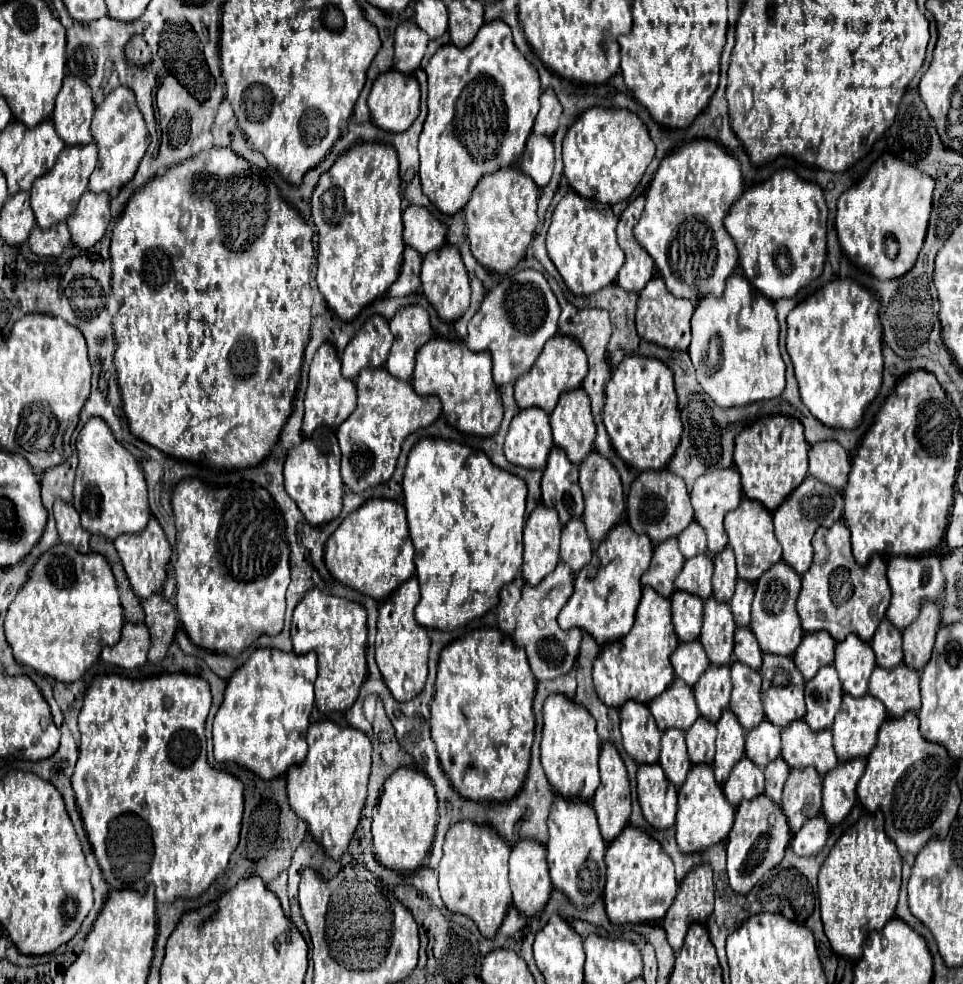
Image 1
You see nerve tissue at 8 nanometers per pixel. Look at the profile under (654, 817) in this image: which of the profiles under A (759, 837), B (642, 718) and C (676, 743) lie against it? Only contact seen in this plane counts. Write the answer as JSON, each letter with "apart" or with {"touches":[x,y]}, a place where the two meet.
{"A":"apart","B":{"touches":[647,763]},"C":{"touches":[665,775]}}

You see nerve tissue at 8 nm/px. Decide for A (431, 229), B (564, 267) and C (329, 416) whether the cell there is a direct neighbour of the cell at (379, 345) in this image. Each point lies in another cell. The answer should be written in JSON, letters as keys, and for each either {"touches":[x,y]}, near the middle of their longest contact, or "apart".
{"A":"apart","B":"apart","C":{"touches":[341,371]}}

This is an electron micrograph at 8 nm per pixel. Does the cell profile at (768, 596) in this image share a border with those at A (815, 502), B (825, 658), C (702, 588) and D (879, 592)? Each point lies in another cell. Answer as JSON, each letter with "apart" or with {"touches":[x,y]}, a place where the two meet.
{"A":{"touches":[791,566]},"B":{"touches":[798,645]},"C":"apart","D":{"touches":[796,606]}}

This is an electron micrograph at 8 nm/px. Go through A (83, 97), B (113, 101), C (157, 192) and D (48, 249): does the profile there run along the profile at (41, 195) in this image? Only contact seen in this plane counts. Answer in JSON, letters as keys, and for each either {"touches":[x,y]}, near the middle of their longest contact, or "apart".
{"A":{"touches":[78,144]},"B":{"touches":[96,163]},"C":"apart","D":{"touches":[51,226]}}

